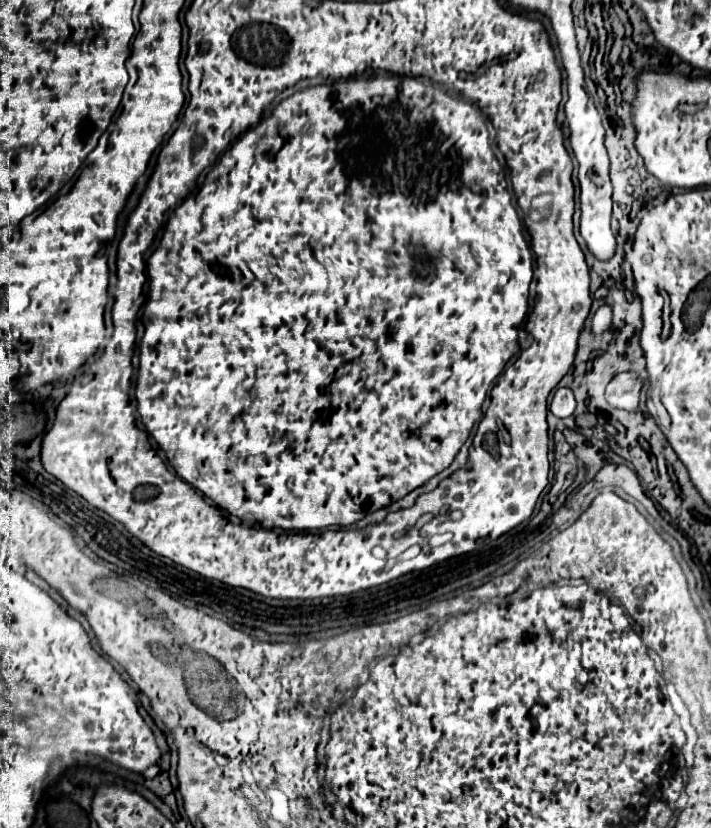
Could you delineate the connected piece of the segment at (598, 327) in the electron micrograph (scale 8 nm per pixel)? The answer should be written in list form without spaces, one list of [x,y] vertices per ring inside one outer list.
[[[602,304],[592,316],[592,336],[602,336],[612,328],[612,308],[610,304]]]

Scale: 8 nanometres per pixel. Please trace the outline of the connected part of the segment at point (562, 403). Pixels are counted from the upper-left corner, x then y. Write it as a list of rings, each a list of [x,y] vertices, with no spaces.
[[[558,388],[552,402],[550,402],[550,412],[558,418],[566,418],[574,412],[576,408],[576,400],[570,388]]]

